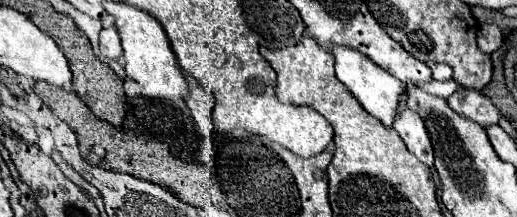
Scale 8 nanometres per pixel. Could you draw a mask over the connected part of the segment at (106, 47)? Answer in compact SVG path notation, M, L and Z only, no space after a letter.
M103 28L99 36L99 50L103 56L119 60L121 58L121 40L115 28Z

